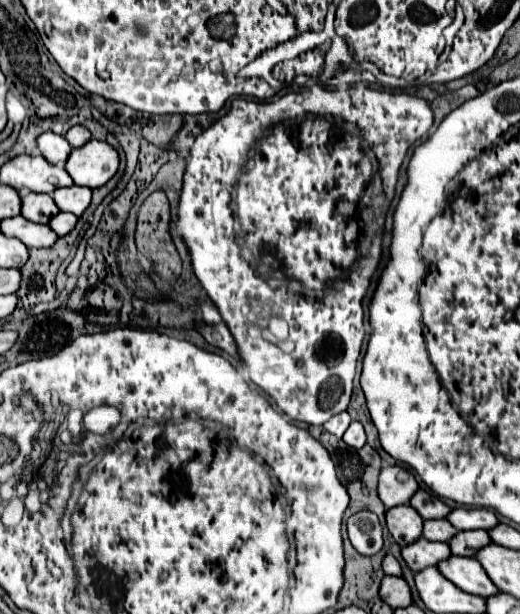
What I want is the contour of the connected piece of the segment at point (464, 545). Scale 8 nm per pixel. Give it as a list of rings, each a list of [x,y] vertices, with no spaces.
[[[477,529],[477,531],[459,531],[451,541],[451,553],[453,555],[461,555],[461,557],[475,557],[479,549],[491,545],[491,537],[487,531]]]

